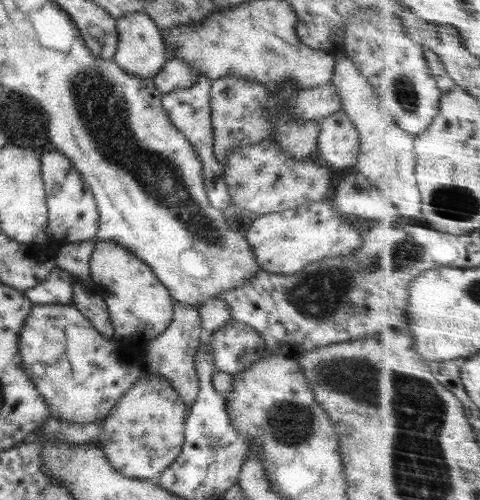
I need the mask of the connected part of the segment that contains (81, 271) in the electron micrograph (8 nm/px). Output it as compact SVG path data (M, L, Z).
M82 241L64 243L55 251L54 262L57 266L68 271L74 278L92 279L90 259L94 250L94 242Z

